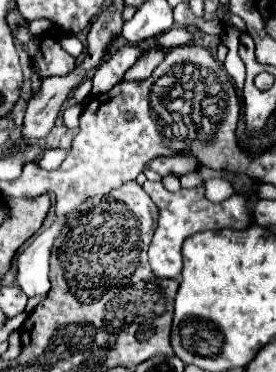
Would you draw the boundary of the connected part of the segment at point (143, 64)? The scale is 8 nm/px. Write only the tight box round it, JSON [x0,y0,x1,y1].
[124,50,164,80]

